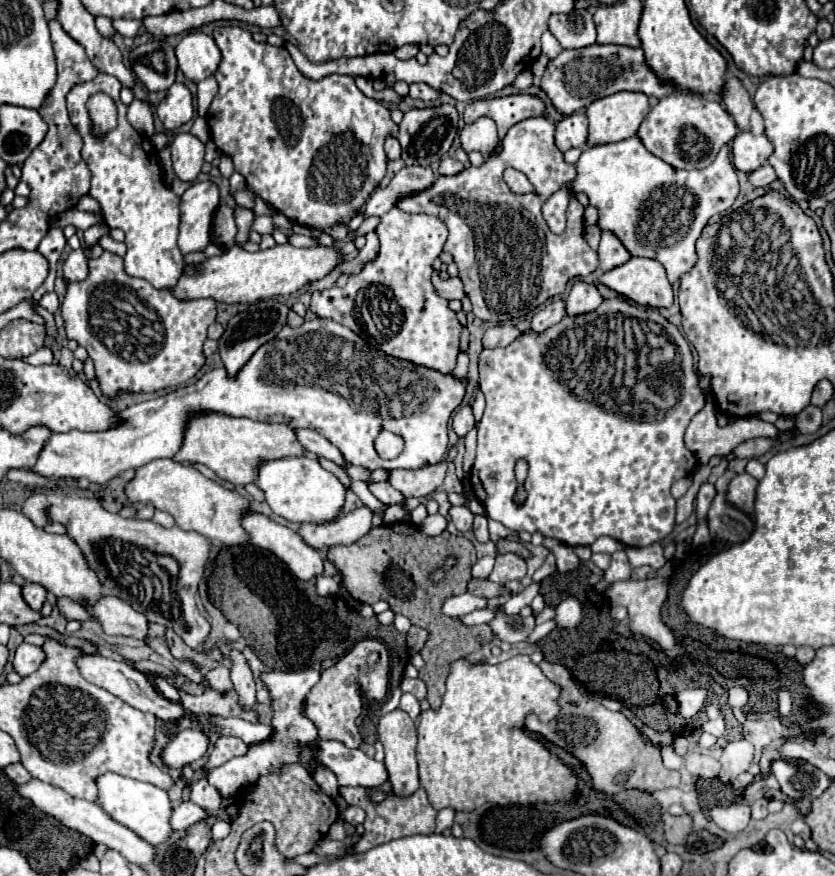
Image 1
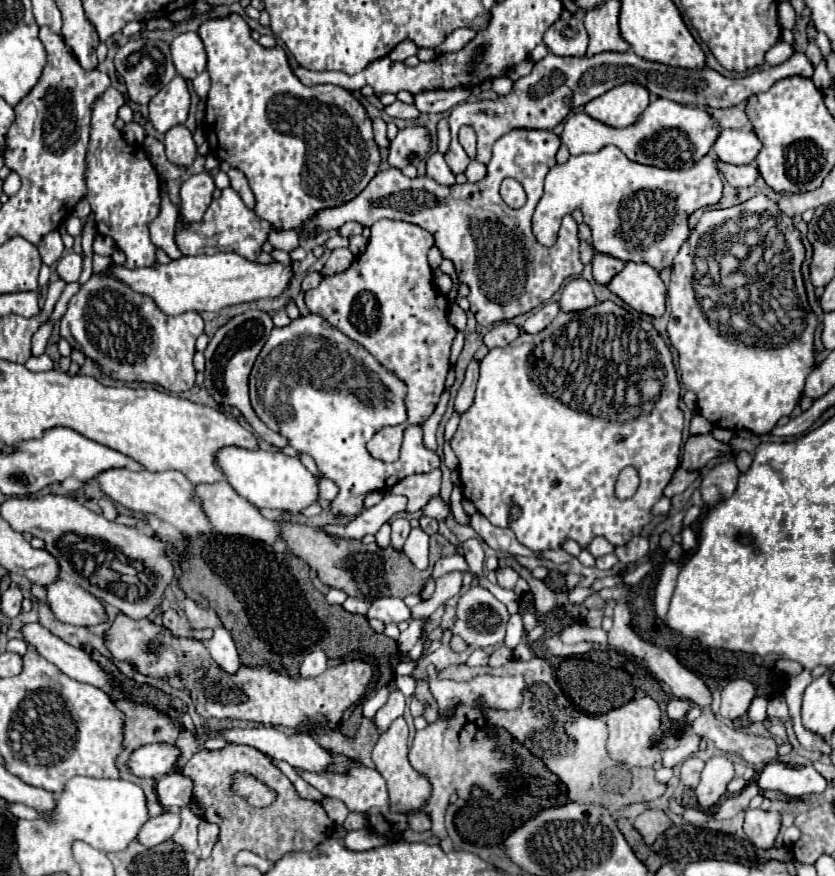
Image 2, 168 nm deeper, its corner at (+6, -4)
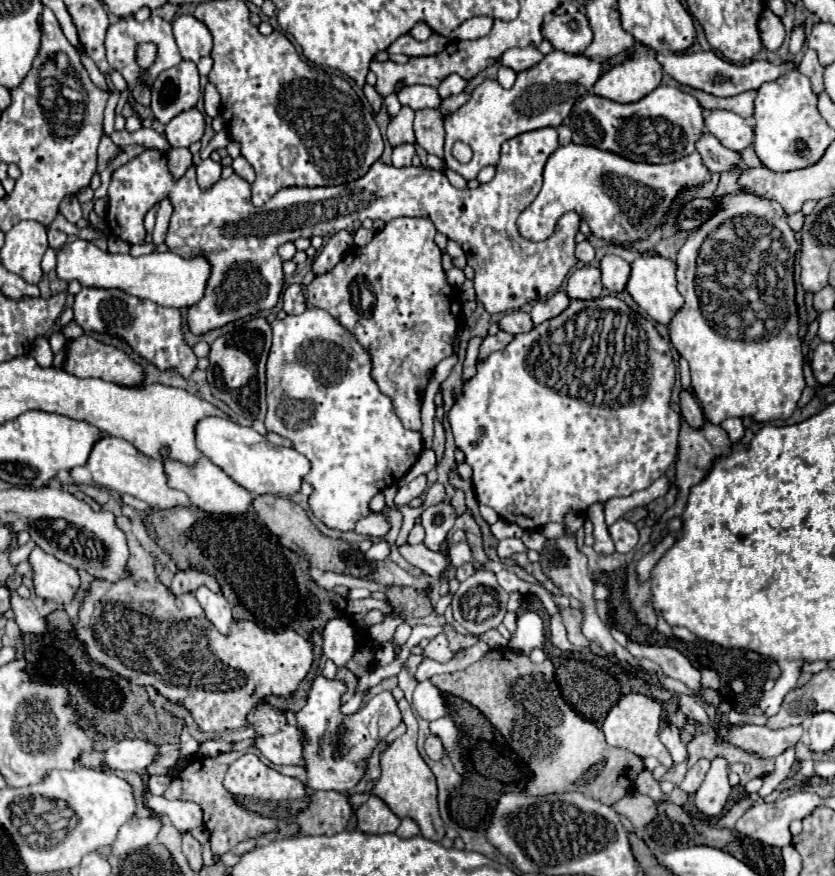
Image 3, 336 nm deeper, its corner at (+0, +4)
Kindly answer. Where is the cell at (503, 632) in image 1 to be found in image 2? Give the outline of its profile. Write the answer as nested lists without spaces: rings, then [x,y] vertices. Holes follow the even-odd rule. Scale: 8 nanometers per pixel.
[[[472,587],[458,601],[458,619],[452,633],[460,635],[470,647],[500,645],[506,637],[508,611],[488,589]]]

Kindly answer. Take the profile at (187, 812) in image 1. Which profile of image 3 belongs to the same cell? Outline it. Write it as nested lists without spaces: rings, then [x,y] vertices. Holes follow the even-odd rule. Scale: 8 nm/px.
[[[158,817],[132,819],[132,821],[124,823],[112,845],[112,855],[122,857],[122,855],[128,855],[130,851],[136,851],[136,849],[142,849],[142,847],[154,843],[158,831],[160,831]]]

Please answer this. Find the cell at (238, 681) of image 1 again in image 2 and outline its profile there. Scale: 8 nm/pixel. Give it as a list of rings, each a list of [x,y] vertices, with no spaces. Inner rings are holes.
[[[216,627],[214,629],[214,635],[212,639],[206,643],[212,659],[230,675],[238,673],[240,669],[240,657],[238,657],[238,651],[236,651],[236,645],[230,637],[230,633],[224,629],[224,627]]]

